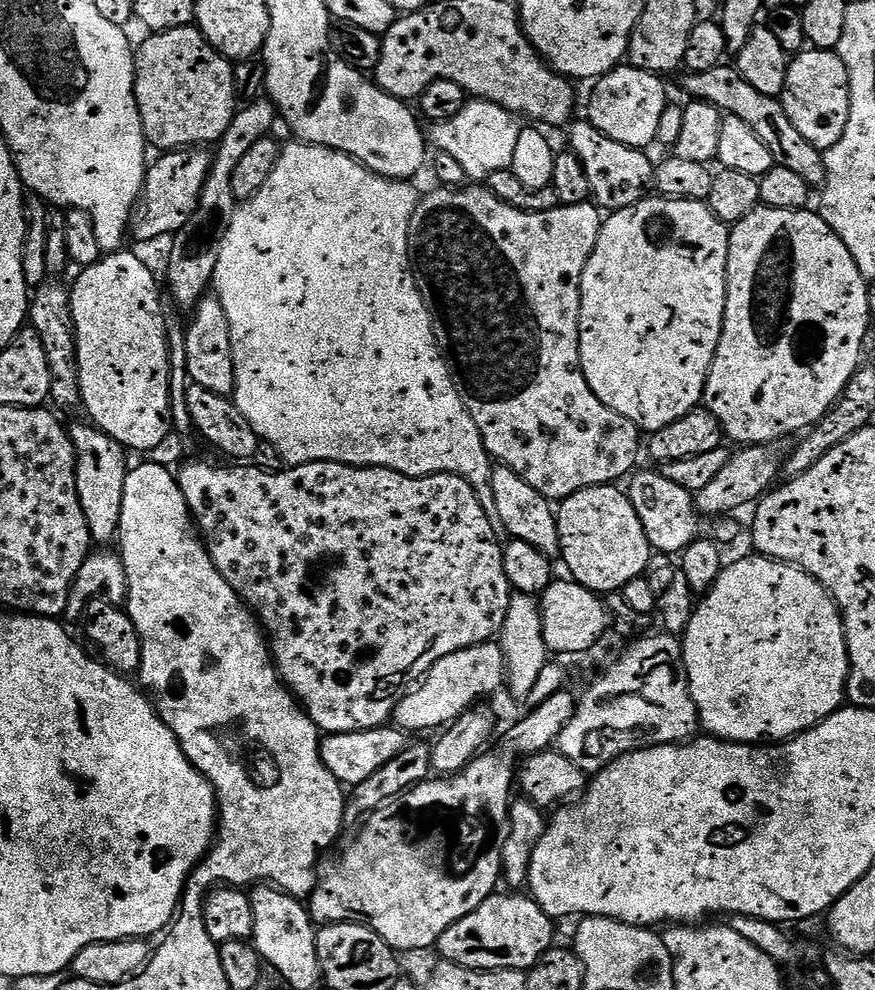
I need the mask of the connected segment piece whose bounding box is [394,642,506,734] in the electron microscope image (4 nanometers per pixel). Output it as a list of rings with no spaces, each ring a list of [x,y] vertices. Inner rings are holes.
[[[489,642],[486,644],[474,644],[470,648],[463,648],[457,652],[449,652],[446,658],[437,662],[428,675],[419,681],[418,686],[411,689],[409,694],[401,695],[396,701],[394,709],[395,727],[403,730],[405,733],[428,732],[431,728],[435,730],[443,729],[445,726],[451,726],[456,723],[456,719],[477,702],[483,701],[484,696],[492,696],[496,691],[503,689],[506,684],[506,665],[504,652],[499,643]]]

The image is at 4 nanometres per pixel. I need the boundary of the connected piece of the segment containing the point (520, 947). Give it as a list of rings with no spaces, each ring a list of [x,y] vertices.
[[[493,894],[466,918],[454,922],[440,936],[438,951],[449,964],[476,968],[479,972],[497,972],[505,968],[524,972],[532,968],[553,947],[553,917],[547,916],[528,894]]]

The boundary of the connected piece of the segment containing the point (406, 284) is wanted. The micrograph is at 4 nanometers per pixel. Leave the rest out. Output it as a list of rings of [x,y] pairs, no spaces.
[[[291,143],[281,147],[278,166],[274,166],[274,174],[266,178],[266,186],[262,186],[254,198],[243,201],[232,215],[232,221],[220,239],[218,266],[212,279],[214,295],[222,302],[222,310],[226,310],[226,318],[230,322],[232,357],[238,381],[234,399],[238,410],[242,410],[242,418],[254,426],[263,443],[278,449],[281,461],[288,466],[338,462],[354,468],[389,468],[398,476],[461,476],[472,487],[474,499],[480,504],[485,518],[489,522],[498,521],[498,505],[494,503],[492,485],[494,461],[482,442],[478,426],[474,426],[474,418],[470,418],[470,410],[466,410],[454,386],[454,378],[436,341],[432,315],[416,285],[416,274],[408,251],[408,222],[415,214],[418,203],[415,183],[388,180],[362,166],[353,156],[333,148]]]

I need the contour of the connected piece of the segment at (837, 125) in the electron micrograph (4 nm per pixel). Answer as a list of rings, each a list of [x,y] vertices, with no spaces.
[[[805,50],[799,53],[789,63],[782,103],[790,122],[798,126],[798,134],[802,134],[806,142],[821,150],[834,146],[842,138],[842,130],[846,130],[846,122],[850,118],[850,78],[842,58],[832,50]]]

